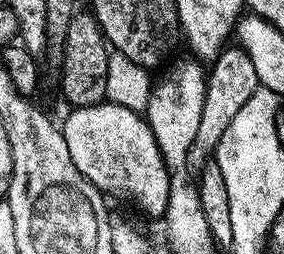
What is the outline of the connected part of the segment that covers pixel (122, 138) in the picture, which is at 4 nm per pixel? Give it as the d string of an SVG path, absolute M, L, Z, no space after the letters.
M110 102L71 108L68 113L61 120L65 146L69 146L69 158L73 158L73 166L81 170L83 177L108 197L128 200L147 216L166 217L171 171L163 161L157 138L153 138L146 119L140 113Z

